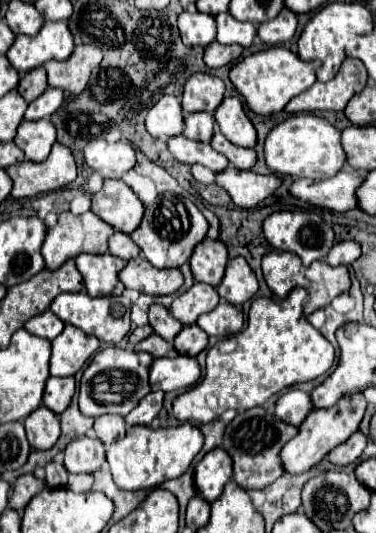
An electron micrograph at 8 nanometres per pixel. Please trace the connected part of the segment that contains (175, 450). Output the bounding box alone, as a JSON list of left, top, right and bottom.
[107,423,203,491]

